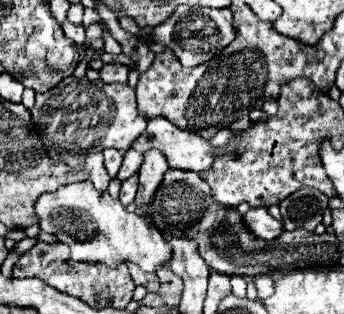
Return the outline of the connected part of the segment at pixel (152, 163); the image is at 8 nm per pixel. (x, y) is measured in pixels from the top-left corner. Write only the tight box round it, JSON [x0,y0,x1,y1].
[135,148,169,204]

